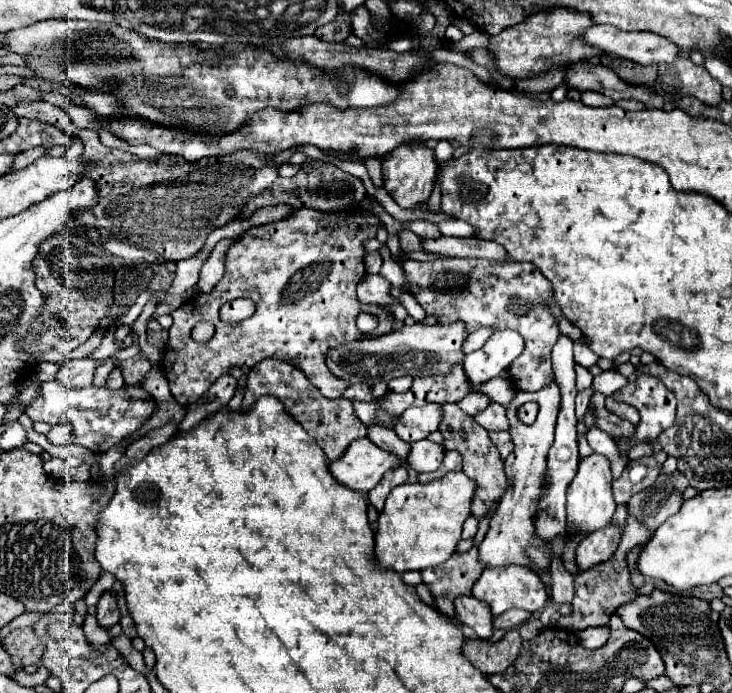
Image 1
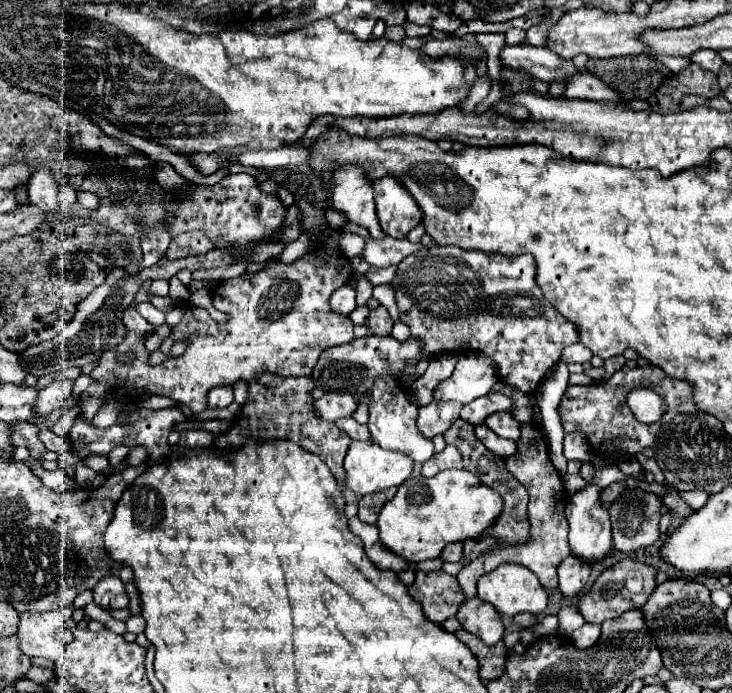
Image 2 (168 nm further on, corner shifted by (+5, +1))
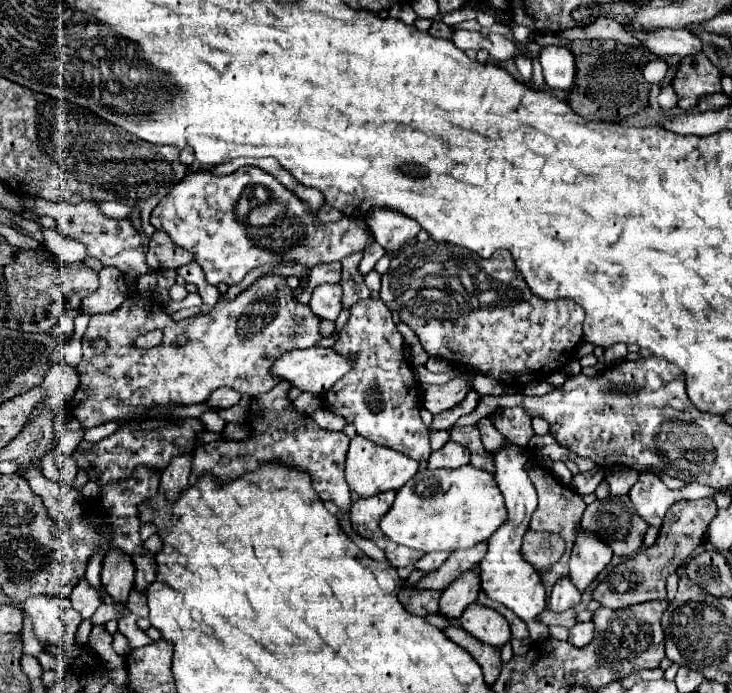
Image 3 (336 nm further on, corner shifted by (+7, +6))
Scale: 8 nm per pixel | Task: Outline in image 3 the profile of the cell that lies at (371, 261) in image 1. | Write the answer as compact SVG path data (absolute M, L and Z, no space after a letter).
M370 272L366 278L364 278L368 290L370 290L370 298L378 298L380 296L380 274L378 272Z

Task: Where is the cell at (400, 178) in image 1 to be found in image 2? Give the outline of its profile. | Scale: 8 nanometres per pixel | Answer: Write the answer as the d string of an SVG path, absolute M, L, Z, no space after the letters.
M384 175L372 181L372 187L376 193L376 213L386 235L402 239L410 229L420 225L422 209L396 177Z

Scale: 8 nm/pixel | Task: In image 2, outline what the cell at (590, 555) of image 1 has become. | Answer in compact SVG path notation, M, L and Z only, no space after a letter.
M570 553L558 567L558 579L560 579L560 591L566 597L574 597L582 591L582 587L586 585L588 577L590 577L592 565L590 561L584 561L582 557L576 557L574 553Z

